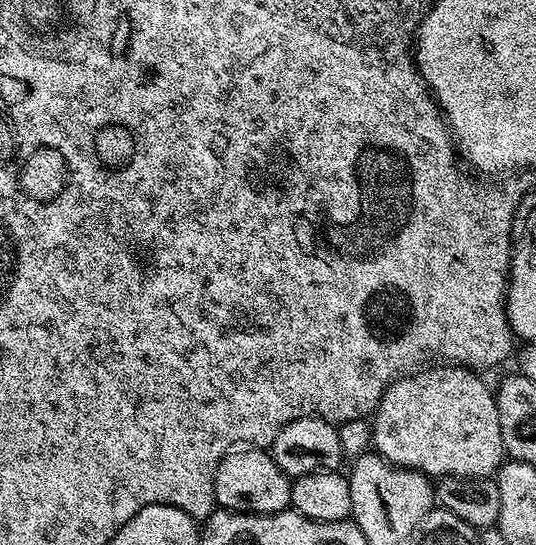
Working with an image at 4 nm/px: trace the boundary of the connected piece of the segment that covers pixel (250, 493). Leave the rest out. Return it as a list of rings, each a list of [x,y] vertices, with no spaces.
[[[235,448],[220,460],[214,477],[214,500],[223,510],[238,510],[242,514],[275,514],[290,506],[292,479],[276,464],[270,453],[262,448]]]

